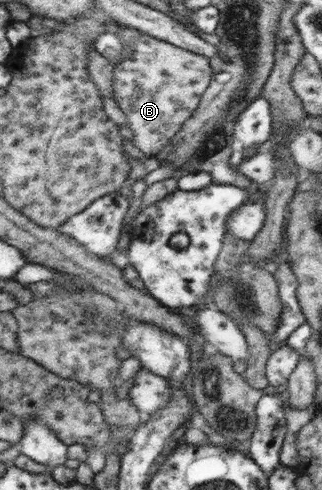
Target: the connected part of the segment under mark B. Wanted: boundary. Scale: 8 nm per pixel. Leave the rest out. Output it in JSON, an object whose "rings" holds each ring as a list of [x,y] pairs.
{"rings":[[[119,24],[115,27],[114,33],[118,34],[125,47],[131,46],[133,52],[116,65],[114,100],[126,116],[127,126],[133,133],[133,144],[145,154],[155,156],[195,114],[204,92],[214,80],[211,59],[136,29]]]}

